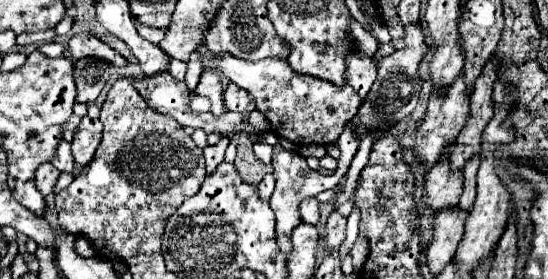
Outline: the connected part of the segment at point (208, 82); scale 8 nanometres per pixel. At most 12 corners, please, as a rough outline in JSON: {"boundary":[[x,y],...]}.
{"boundary":[[205,69],[195,89],[209,97],[211,113],[225,113],[219,75]]}

